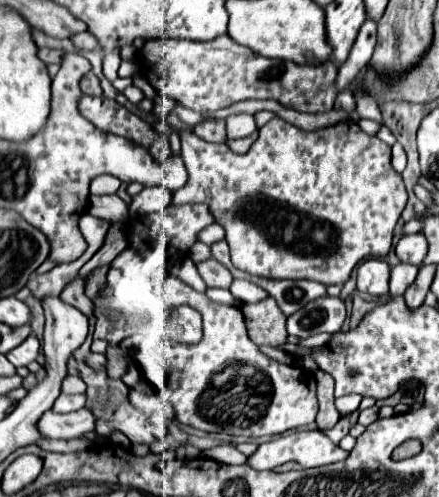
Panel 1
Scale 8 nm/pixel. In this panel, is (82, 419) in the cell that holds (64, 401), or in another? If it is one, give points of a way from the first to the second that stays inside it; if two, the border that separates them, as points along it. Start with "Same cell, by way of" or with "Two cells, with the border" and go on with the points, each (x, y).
Two cells, with the border (52, 409), (58, 413), (69, 413), (78, 411), (81, 408), (85, 407)

